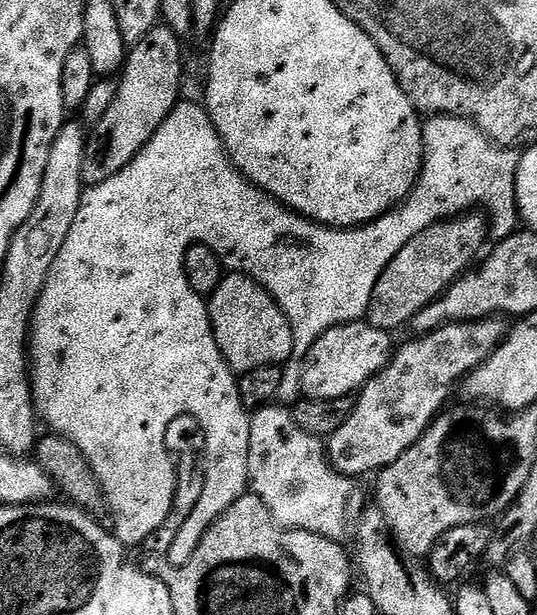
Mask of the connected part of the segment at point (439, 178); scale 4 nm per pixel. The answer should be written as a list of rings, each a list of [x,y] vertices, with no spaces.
[[[177,102],[174,110],[166,117],[166,121],[162,121],[162,125],[150,137],[148,144],[132,158],[128,165],[118,173],[114,173],[106,181],[102,181],[93,187],[88,187],[81,194],[78,213],[74,217],[74,225],[70,225],[70,233],[66,233],[66,241],[62,241],[62,249],[58,249],[58,257],[54,257],[54,265],[46,277],[40,299],[36,302],[35,309],[32,310],[30,324],[30,382],[32,385],[32,398],[39,418],[43,422],[45,419],[52,426],[49,428],[55,434],[63,435],[65,439],[68,439],[74,445],[78,445],[78,449],[82,449],[86,461],[92,466],[92,472],[95,473],[96,479],[100,482],[100,487],[104,491],[106,507],[110,515],[112,511],[112,519],[116,522],[114,534],[125,545],[140,543],[143,539],[150,538],[163,523],[167,524],[169,522],[170,493],[168,490],[165,493],[160,493],[160,489],[146,489],[146,509],[144,509],[144,515],[142,515],[142,501],[144,501],[142,499],[144,497],[142,483],[144,483],[144,477],[146,477],[144,467],[152,465],[150,451],[154,449],[154,443],[156,443],[154,439],[158,437],[158,435],[152,435],[152,429],[154,429],[154,425],[160,425],[158,421],[152,421],[152,413],[158,409],[156,403],[160,403],[160,397],[166,395],[168,389],[174,389],[174,391],[170,391],[172,395],[180,395],[180,389],[182,389],[182,395],[186,395],[184,389],[192,389],[192,393],[206,393],[206,395],[202,395],[202,397],[206,397],[202,407],[194,409],[194,412],[198,411],[196,421],[200,428],[206,429],[206,433],[210,433],[210,449],[214,449],[216,453],[214,451],[210,453],[208,478],[201,485],[202,495],[199,498],[198,505],[194,507],[191,516],[186,517],[179,524],[180,532],[177,533],[176,540],[172,543],[172,551],[176,554],[175,562],[177,564],[190,561],[194,549],[200,543],[200,538],[212,526],[212,522],[223,511],[230,509],[230,505],[234,505],[234,501],[241,499],[250,487],[248,482],[248,450],[250,449],[250,425],[252,421],[249,412],[242,409],[238,394],[237,376],[228,363],[225,362],[221,351],[217,347],[217,341],[213,336],[212,325],[209,321],[207,300],[203,296],[194,295],[190,289],[189,282],[186,281],[184,255],[189,247],[195,243],[202,244],[204,247],[211,249],[220,258],[221,264],[229,272],[243,273],[251,277],[255,283],[259,283],[271,295],[272,300],[283,309],[286,321],[292,330],[295,354],[303,357],[312,348],[314,341],[318,341],[318,337],[322,337],[322,333],[326,333],[343,323],[355,323],[365,318],[368,311],[368,302],[372,299],[374,285],[378,283],[378,277],[386,269],[386,265],[390,265],[393,257],[418,233],[422,233],[428,227],[433,227],[435,223],[442,223],[453,217],[475,212],[477,209],[483,209],[486,212],[491,226],[493,223],[500,230],[499,234],[501,236],[513,234],[518,227],[516,192],[514,190],[516,172],[509,168],[507,171],[504,167],[498,168],[497,171],[492,168],[492,162],[496,159],[497,148],[489,145],[484,136],[467,119],[457,119],[449,115],[437,115],[429,118],[423,124],[424,161],[420,165],[420,177],[416,180],[416,186],[413,187],[407,199],[393,207],[387,215],[379,215],[372,223],[356,225],[351,229],[333,229],[331,226],[301,217],[297,212],[288,210],[287,207],[277,203],[271,196],[265,195],[259,188],[252,186],[232,166],[227,154],[222,150],[220,135],[213,129],[212,118],[209,117],[207,110],[199,102],[196,102],[197,104],[184,102]]]

